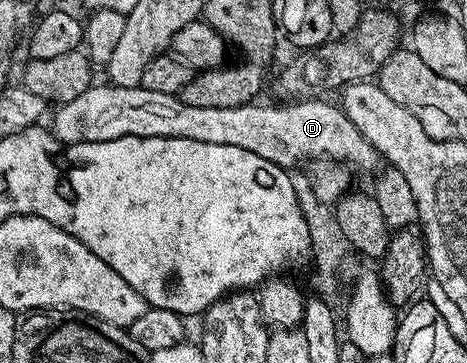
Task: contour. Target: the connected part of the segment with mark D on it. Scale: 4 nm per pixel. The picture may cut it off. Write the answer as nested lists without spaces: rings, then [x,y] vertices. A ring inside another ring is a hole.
[[[109,82],[92,86],[80,94],[80,98],[72,98],[72,102],[57,105],[52,123],[52,131],[63,145],[80,142],[108,142],[109,140],[129,140],[131,138],[148,138],[149,140],[191,140],[204,142],[212,148],[239,148],[252,150],[252,154],[260,154],[260,158],[268,158],[269,164],[277,164],[279,169],[289,170],[315,158],[345,162],[351,169],[359,168],[362,172],[373,173],[379,167],[378,151],[366,141],[364,134],[352,126],[337,103],[329,104],[326,98],[303,98],[297,102],[271,102],[262,104],[255,102],[244,106],[228,106],[227,108],[205,108],[205,106],[188,106],[178,94],[160,94],[156,90],[144,87],[118,88]]]

